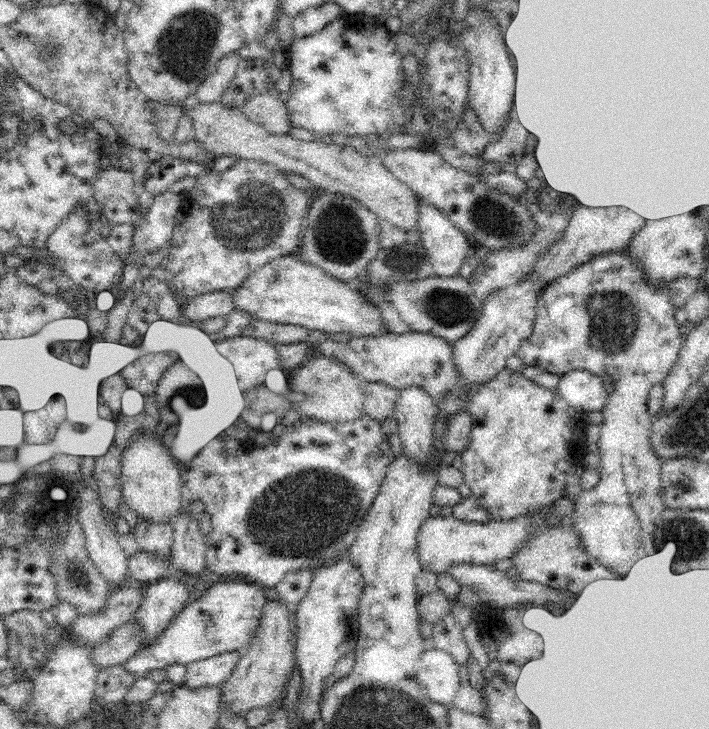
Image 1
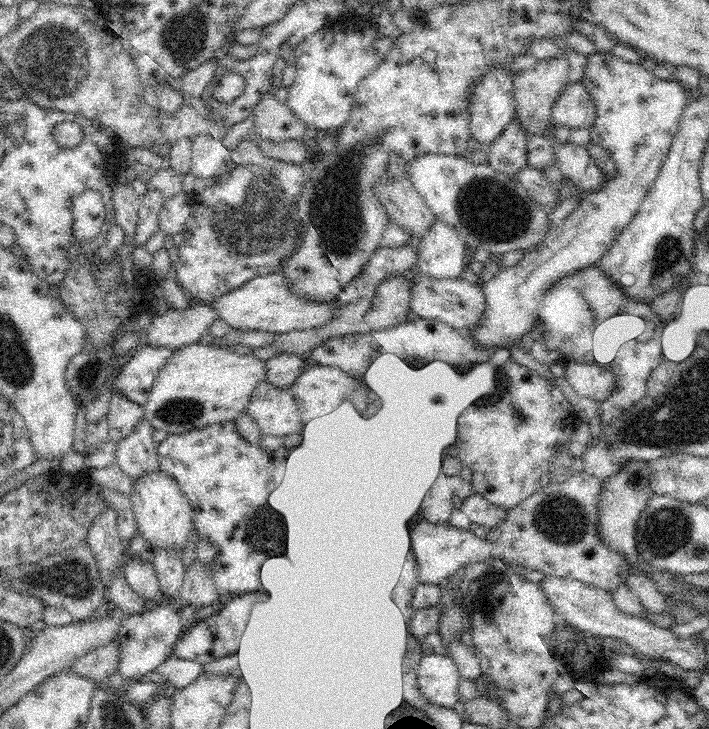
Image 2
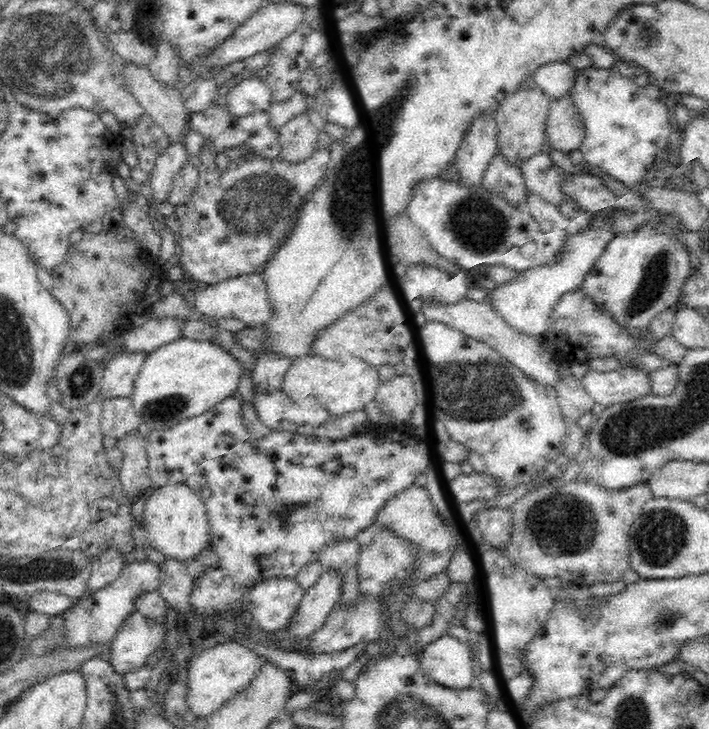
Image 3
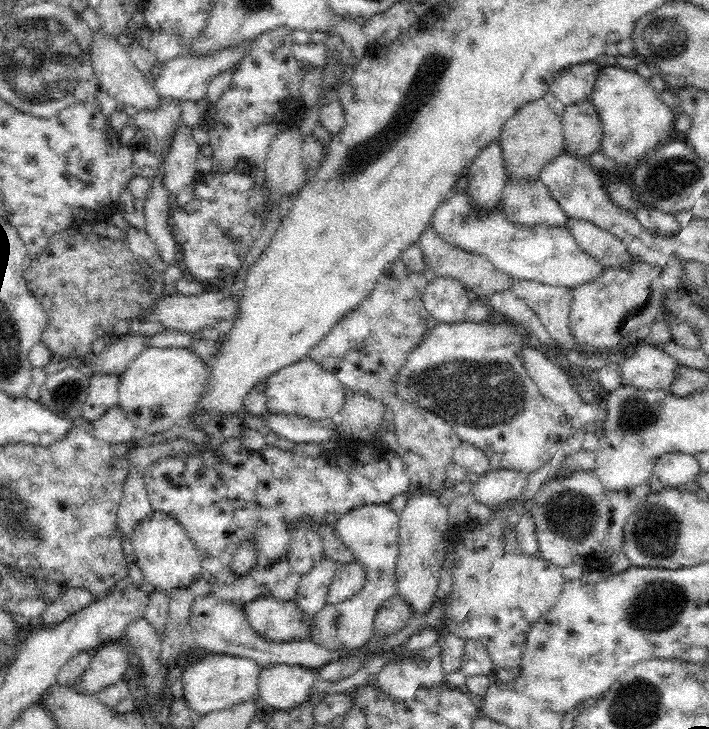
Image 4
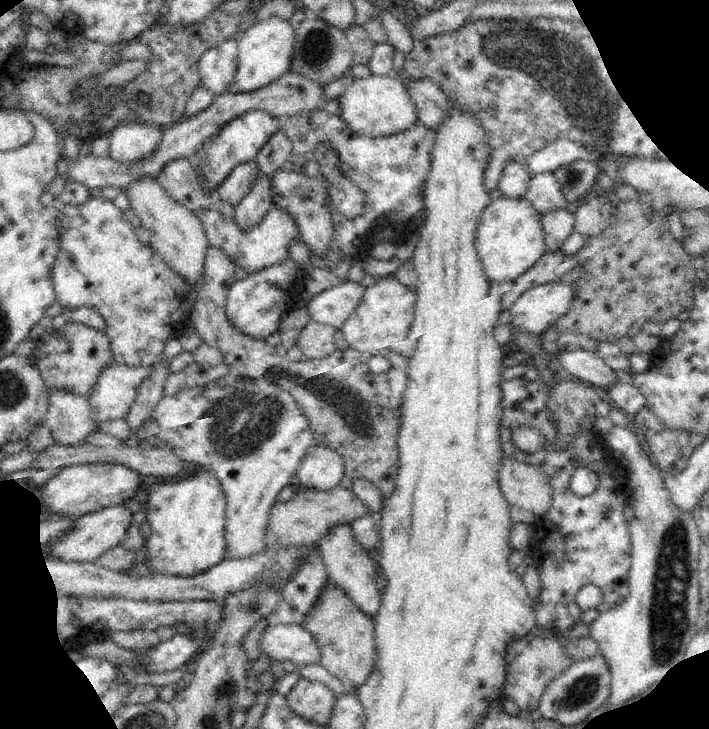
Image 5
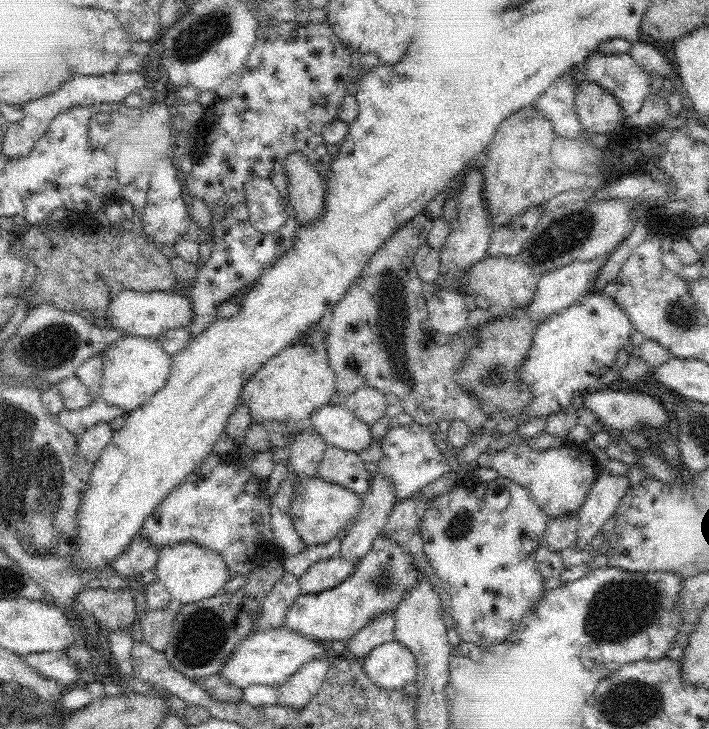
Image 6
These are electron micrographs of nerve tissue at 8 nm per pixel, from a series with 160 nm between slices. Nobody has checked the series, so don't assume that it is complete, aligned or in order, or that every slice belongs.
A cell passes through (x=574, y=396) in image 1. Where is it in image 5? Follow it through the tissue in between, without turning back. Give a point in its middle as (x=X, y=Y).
(x=96, y=532)

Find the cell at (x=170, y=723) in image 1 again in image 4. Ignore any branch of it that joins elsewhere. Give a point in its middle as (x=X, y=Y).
(x=216, y=683)

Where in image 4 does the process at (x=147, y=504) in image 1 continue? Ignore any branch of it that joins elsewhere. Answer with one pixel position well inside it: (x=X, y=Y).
(x=165, y=553)

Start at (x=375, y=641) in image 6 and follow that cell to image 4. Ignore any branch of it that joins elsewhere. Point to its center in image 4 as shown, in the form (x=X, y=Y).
(x=395, y=615)

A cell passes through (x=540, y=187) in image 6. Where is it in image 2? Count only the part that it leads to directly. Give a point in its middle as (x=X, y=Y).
(x=537, y=89)

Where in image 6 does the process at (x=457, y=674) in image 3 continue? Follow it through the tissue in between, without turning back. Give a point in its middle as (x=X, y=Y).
(x=392, y=666)

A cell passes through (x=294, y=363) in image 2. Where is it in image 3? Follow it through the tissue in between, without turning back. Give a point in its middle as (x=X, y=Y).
(x=270, y=369)

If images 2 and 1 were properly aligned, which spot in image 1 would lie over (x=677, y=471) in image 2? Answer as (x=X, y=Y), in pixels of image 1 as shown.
(x=682, y=479)

